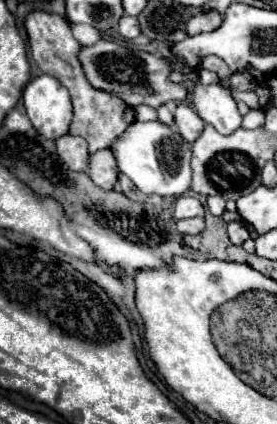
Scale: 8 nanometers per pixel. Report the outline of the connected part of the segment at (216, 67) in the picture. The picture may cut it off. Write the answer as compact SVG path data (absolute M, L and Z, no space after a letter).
M209 56L209 58L203 58L203 62L201 62L201 68L207 68L207 70L213 70L213 72L217 72L223 80L231 74L231 70L225 66L225 62L221 60L221 58L217 58L217 56Z

